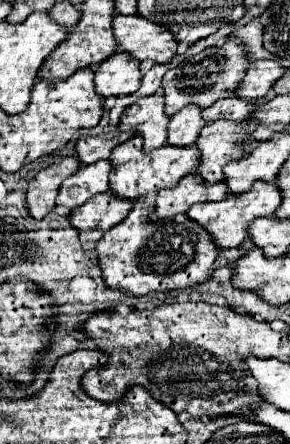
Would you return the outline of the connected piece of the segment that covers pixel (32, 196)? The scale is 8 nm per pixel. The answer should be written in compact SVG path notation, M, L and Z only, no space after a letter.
M65 157L59 163L53 163L47 169L39 171L29 181L25 203L33 219L43 219L55 207L55 197L57 197L61 181L73 175L79 167L81 165L75 157Z

